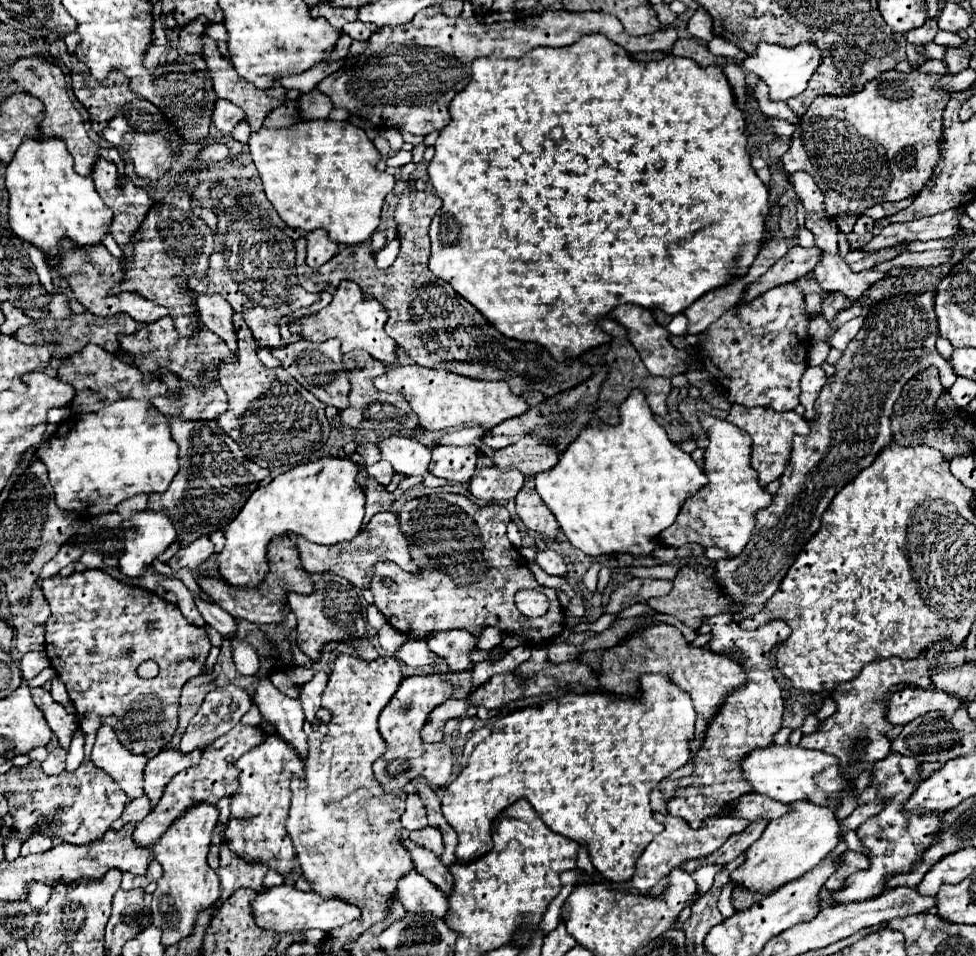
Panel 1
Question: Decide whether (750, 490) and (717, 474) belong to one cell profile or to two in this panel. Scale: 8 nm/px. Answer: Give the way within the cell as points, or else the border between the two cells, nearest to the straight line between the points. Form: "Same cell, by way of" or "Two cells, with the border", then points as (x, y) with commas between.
Same cell, by way of (741, 489)

